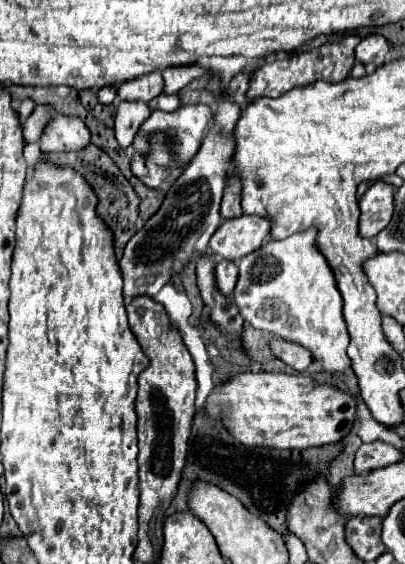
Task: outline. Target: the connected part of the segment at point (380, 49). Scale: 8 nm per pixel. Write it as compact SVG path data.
M367 35L361 39L361 43L355 49L357 61L365 63L375 63L377 67L383 65L385 55L389 51L389 41L383 35Z

